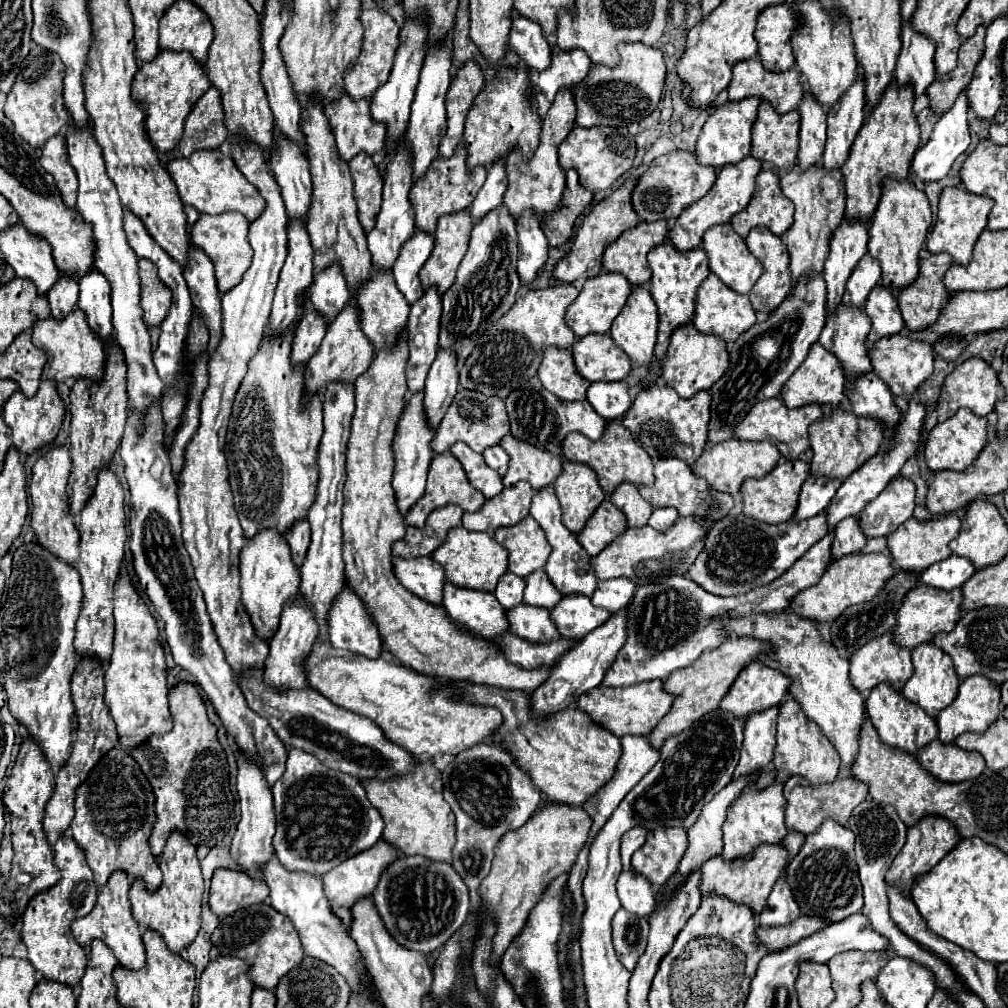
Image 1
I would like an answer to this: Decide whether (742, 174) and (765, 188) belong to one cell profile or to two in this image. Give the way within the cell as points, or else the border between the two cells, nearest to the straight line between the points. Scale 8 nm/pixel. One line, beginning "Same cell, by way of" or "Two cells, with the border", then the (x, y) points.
Two cells, with the border (730, 222), (736, 213), (739, 213), (748, 206), (756, 188), (756, 177), (763, 171)

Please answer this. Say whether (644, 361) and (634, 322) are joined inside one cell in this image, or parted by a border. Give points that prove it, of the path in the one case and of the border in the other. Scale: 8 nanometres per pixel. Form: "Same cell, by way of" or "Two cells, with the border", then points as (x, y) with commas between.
Same cell, by way of (640, 353), (643, 342)

